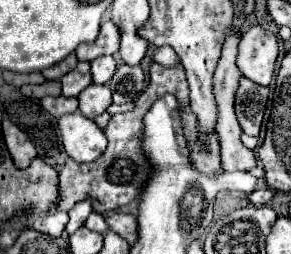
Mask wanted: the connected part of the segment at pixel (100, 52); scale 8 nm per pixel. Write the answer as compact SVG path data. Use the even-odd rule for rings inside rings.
M107 18L101 24L97 40L91 42L91 44L79 44L75 54L77 54L77 60L91 62L91 60L95 60L99 56L115 54L119 50L119 44L121 44L121 30L117 28L117 24L111 18Z

